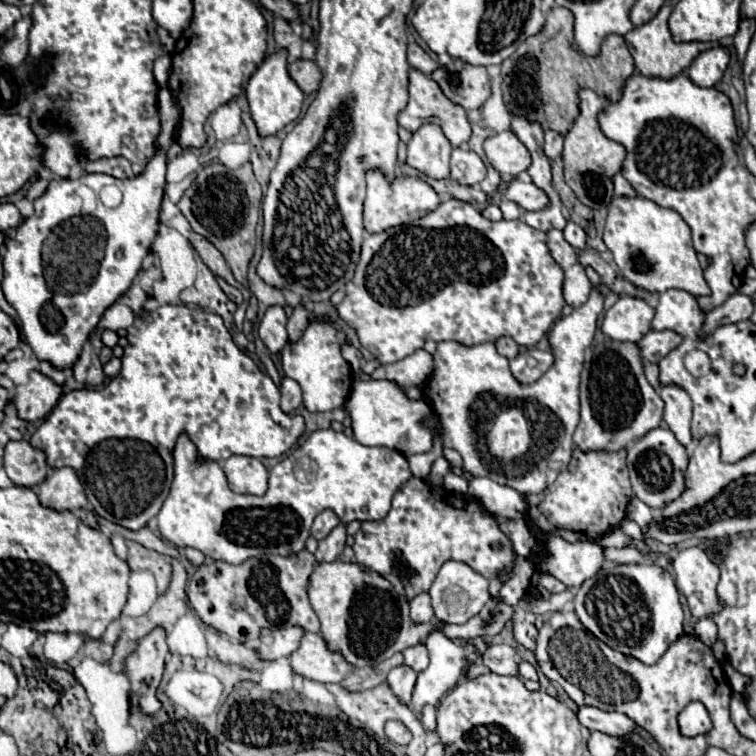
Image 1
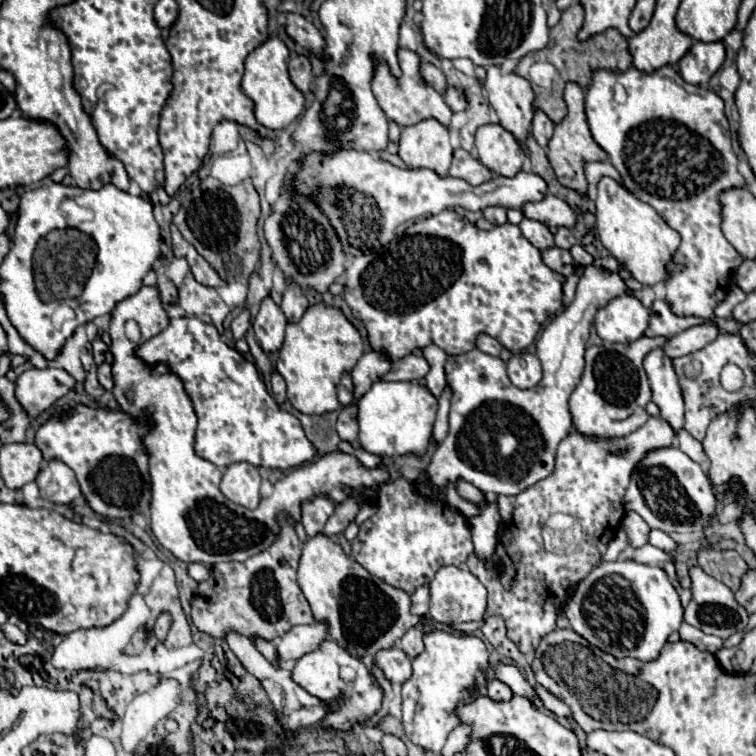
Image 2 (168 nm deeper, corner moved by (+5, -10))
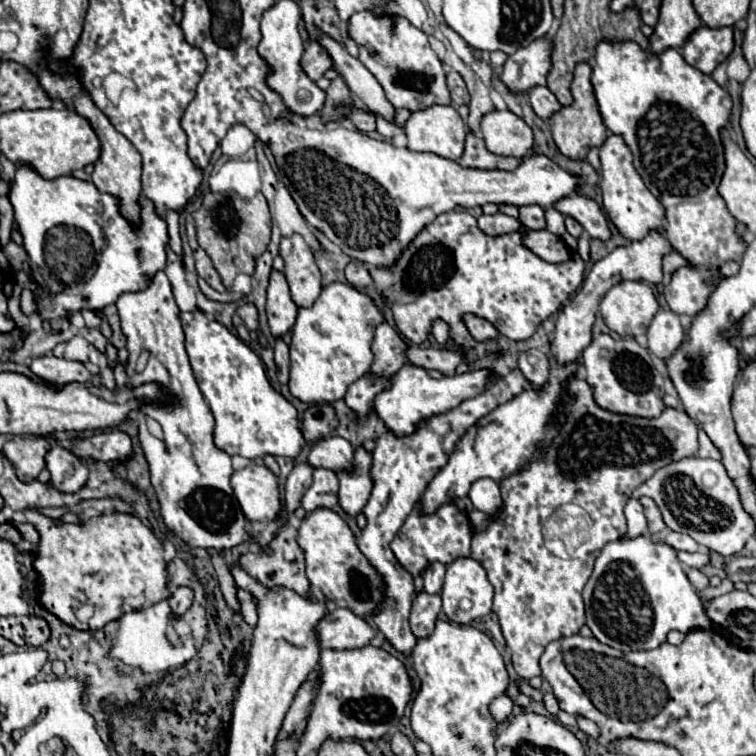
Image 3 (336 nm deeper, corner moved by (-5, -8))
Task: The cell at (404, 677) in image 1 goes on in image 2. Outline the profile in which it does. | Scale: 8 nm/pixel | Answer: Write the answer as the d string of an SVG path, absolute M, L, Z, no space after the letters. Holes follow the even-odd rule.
M397 646L389 648L389 650L381 650L375 656L375 664L383 670L385 678L391 684L403 684L405 680L409 680L409 672L411 672L411 660L407 658L407 654L403 650L399 650Z

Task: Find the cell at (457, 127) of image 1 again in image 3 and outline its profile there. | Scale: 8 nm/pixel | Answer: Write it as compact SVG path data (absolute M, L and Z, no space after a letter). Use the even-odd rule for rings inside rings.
M361 10L351 14L347 22L347 34L359 48L359 60L383 86L387 100L395 108L407 108L411 112L423 110L433 104L449 104L449 88L445 82L445 70L439 56L431 50L427 36L397 14L377 14L373 10Z

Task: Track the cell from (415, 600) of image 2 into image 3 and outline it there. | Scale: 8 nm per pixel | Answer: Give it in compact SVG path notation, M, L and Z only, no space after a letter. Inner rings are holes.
M433 562L425 572L423 572L423 590L429 594L439 594L443 586L447 566L443 562Z

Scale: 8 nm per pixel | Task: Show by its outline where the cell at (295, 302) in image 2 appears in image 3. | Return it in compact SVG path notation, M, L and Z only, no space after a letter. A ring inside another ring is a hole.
M301 234L281 238L279 254L285 260L285 276L291 288L293 302L299 308L309 308L321 294L321 272L313 260L311 248Z

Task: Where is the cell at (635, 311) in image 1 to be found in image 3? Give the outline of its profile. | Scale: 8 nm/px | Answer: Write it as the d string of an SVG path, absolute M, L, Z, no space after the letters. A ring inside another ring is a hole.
M621 280L601 300L601 316L609 330L619 336L645 334L659 310L649 284L639 280Z

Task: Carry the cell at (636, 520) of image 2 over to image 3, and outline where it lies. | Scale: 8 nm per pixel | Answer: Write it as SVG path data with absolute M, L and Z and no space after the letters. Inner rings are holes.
M641 496L639 502L645 508L645 516L647 516L647 522L649 522L649 532L651 534L663 532L665 530L665 522L663 522L663 516L659 514L659 508L655 506L655 502L651 498L647 498L647 496Z

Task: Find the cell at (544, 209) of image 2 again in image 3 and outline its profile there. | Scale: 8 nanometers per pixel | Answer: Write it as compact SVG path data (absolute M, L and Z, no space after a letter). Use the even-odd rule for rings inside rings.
M573 194L573 196L567 196L567 198L559 200L555 204L555 208L563 216L575 218L587 230L587 234L591 238L597 238L597 240L609 240L611 238L611 228L609 228L607 216L595 200Z

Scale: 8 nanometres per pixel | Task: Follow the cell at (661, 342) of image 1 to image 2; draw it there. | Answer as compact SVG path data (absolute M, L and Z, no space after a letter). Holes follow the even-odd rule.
M715 318L713 322L707 322L703 326L693 326L681 334L669 338L661 350L669 358L687 356L691 352L701 350L711 340L715 340L715 336L719 332L739 332L739 328L741 328L741 324L735 322L733 318Z

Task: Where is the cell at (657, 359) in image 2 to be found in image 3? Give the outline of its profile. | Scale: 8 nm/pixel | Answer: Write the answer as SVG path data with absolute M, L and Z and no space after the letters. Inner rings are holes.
M659 310L647 328L647 340L649 348L655 356L659 356L663 362L673 354L673 350L679 348L683 342L683 328L679 322L679 316L671 310Z

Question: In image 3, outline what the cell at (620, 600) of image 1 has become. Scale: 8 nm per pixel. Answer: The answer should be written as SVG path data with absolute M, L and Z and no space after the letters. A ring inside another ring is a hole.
M647 532L605 544L595 560L593 574L585 584L583 600L587 626L593 636L623 652L657 648L671 630L691 632L695 628L711 628L701 600L681 568L677 550L665 542L653 542Z

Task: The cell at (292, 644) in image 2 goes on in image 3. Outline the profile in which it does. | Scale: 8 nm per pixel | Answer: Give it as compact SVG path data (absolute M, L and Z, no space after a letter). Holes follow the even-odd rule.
M328 601L325 618L317 624L317 636L321 648L343 650L371 644L371 640L377 636L377 630L353 610Z

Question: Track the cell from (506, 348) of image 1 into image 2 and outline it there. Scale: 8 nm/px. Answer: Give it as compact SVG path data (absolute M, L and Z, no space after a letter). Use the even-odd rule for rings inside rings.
M481 334L481 336L477 338L477 348L483 350L485 354L491 354L491 356L499 356L501 350L503 350L503 346L501 346L495 338L491 338L491 336L487 336L487 334Z

